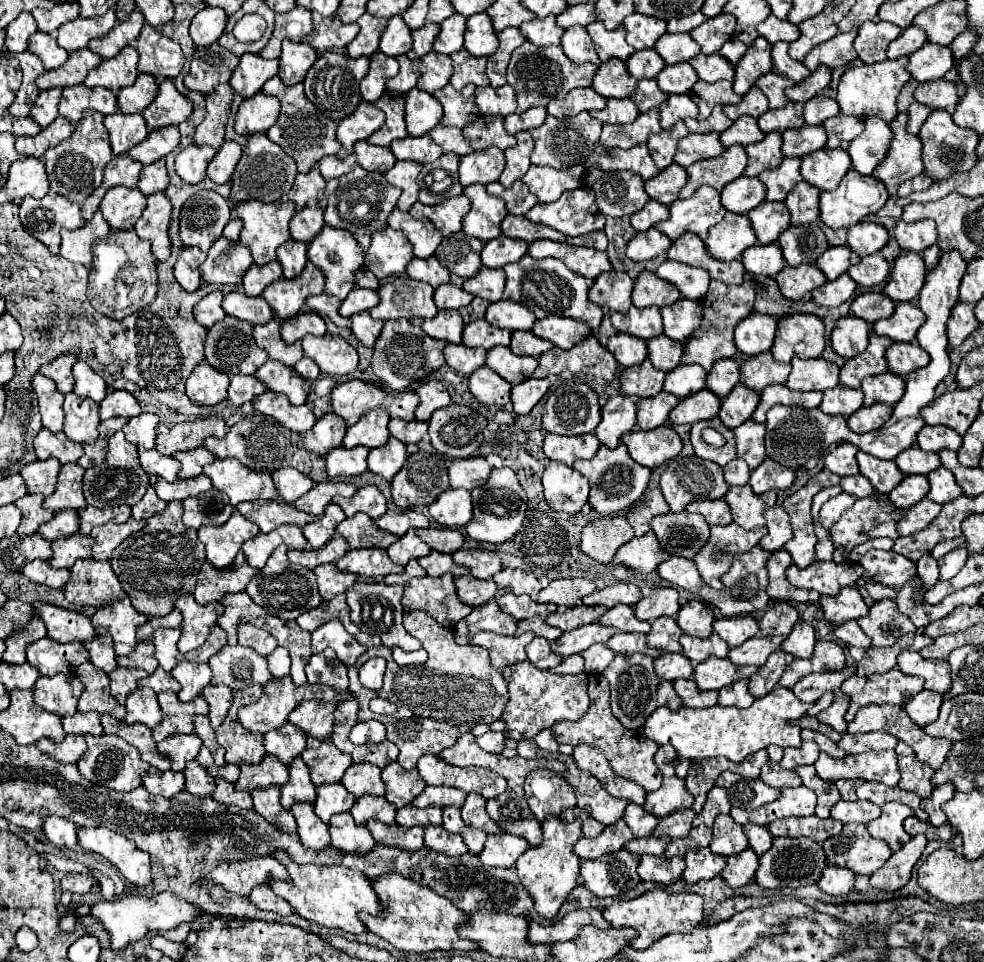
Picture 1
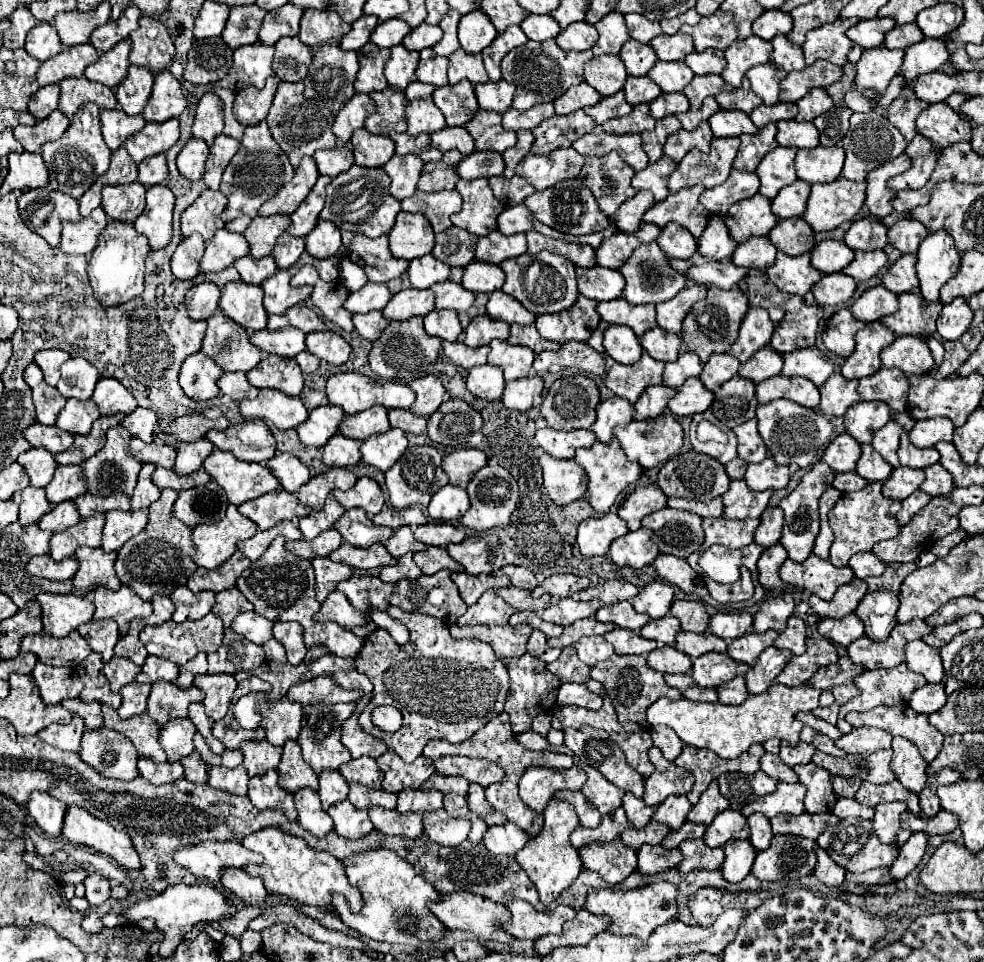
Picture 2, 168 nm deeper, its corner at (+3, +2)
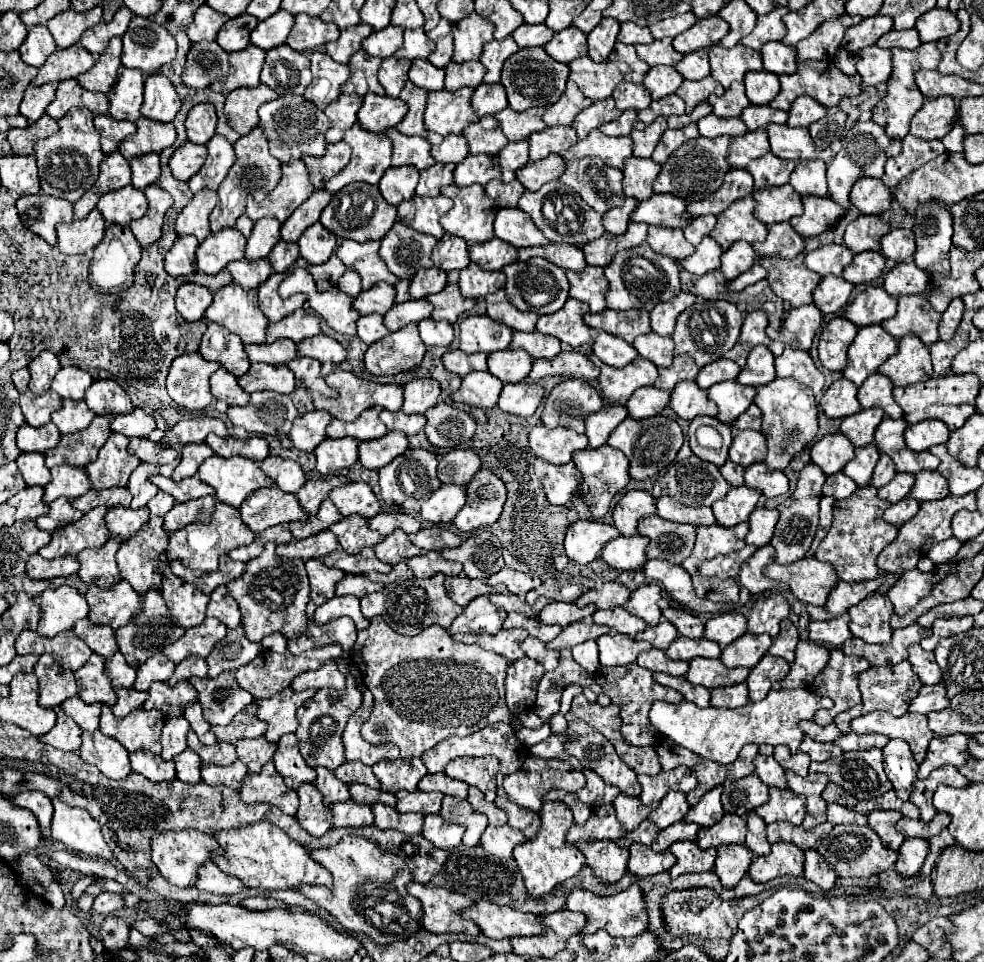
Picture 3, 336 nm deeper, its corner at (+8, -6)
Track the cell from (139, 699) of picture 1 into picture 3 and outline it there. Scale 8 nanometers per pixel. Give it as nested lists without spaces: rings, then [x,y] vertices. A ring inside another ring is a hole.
[[[116,688],[116,704],[112,706],[112,712],[116,718],[124,718],[126,714],[130,714],[130,710],[140,708],[144,704],[144,700],[148,698],[148,692],[138,692],[134,688]]]

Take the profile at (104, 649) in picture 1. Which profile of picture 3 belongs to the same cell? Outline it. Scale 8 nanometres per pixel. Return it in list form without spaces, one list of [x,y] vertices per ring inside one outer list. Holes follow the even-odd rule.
[[[84,618],[84,620],[76,622],[72,630],[78,638],[82,638],[92,648],[92,652],[96,652],[104,658],[110,658],[110,654],[114,654],[114,650],[118,650],[114,630],[106,624],[92,624],[88,618]]]

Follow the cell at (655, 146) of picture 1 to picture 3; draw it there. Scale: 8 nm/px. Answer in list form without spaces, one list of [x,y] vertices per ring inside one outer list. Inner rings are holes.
[[[660,116],[658,120],[654,120],[654,124],[646,126],[644,130],[632,130],[630,138],[634,142],[634,146],[632,146],[634,154],[638,158],[650,158],[652,152],[654,152],[654,148],[656,148],[656,144],[658,144],[658,140],[660,140],[660,136],[664,134],[666,128],[668,128],[666,118]]]

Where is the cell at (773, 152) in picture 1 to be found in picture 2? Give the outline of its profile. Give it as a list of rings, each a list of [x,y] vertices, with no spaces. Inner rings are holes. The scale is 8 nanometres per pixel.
[[[767,124],[757,134],[739,136],[741,138],[741,146],[739,146],[737,158],[733,162],[733,168],[741,170],[741,172],[755,172],[755,168],[763,160],[763,156],[777,146],[775,134],[777,134],[777,126],[775,124]]]

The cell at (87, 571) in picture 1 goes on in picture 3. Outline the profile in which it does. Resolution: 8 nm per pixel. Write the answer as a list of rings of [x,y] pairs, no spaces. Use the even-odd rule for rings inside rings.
[[[112,536],[100,548],[82,550],[82,554],[78,554],[78,560],[80,560],[78,576],[86,584],[96,584],[96,586],[102,586],[102,588],[118,582],[120,574],[118,574],[118,568],[116,568],[114,554],[120,548],[120,544],[122,544],[122,538]]]

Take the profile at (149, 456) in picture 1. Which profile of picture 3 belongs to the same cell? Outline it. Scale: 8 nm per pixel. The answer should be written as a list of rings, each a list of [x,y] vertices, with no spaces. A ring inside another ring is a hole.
[[[130,438],[128,444],[130,454],[134,454],[138,460],[142,462],[152,462],[152,464],[168,464],[176,458],[176,450],[174,448],[166,448],[160,446],[156,442],[152,442],[150,438]]]

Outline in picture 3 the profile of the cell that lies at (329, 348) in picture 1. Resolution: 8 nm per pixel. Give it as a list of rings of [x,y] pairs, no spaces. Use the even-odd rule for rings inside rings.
[[[318,334],[318,336],[312,336],[312,338],[302,338],[300,342],[296,342],[296,348],[298,348],[298,356],[316,358],[322,364],[324,362],[340,364],[346,358],[344,346],[338,340],[334,340],[326,334]]]

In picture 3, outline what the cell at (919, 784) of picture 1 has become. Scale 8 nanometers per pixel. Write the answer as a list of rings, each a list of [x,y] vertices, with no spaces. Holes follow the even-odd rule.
[[[890,740],[888,746],[882,748],[882,752],[884,752],[884,770],[894,786],[896,796],[900,800],[908,800],[918,770],[918,764],[908,744],[904,740]]]

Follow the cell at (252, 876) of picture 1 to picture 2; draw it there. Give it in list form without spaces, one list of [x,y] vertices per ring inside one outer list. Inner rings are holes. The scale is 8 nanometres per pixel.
[[[237,840],[225,842],[205,842],[199,846],[187,846],[175,852],[175,862],[187,868],[193,876],[205,878],[213,884],[221,882],[221,872],[227,868],[243,870],[247,864],[257,864],[263,858],[251,850],[247,850]]]

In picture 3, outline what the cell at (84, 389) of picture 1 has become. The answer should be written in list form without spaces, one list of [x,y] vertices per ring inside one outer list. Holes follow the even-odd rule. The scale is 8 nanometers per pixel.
[[[76,366],[60,368],[52,380],[52,390],[60,394],[60,398],[82,400],[86,388],[92,384],[92,376]]]

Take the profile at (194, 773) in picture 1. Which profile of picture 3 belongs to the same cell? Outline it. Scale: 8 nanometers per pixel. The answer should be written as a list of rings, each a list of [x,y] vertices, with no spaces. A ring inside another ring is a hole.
[[[186,748],[182,754],[174,756],[174,764],[176,764],[176,778],[178,780],[182,780],[186,784],[196,784],[200,780],[202,760],[192,748]]]

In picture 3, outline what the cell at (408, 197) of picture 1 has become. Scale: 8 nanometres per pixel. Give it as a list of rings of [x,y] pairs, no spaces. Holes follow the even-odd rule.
[[[400,166],[400,168],[388,168],[384,176],[380,178],[380,194],[386,202],[398,206],[404,200],[410,200],[414,196],[418,184],[418,170],[416,166]]]

